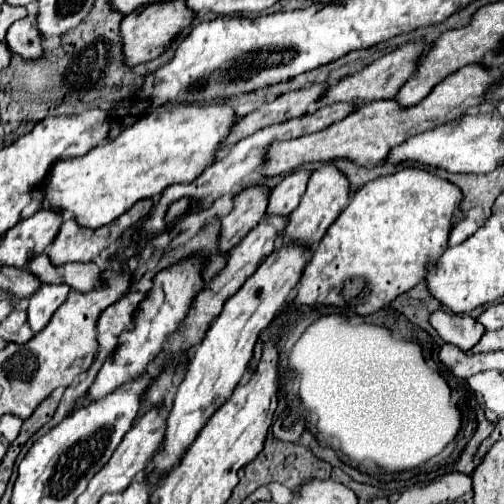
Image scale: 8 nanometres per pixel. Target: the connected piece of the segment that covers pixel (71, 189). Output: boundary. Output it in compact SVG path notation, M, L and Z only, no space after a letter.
M209 101L207 105L183 103L169 111L155 109L139 117L131 127L125 127L115 139L93 147L81 157L55 163L53 171L49 173L49 179L45 179L43 185L45 201L53 209L69 211L83 227L107 225L119 215L123 215L139 199L155 197L173 183L193 183L209 165L217 161L217 153L237 121L239 117L235 113L235 107L217 101Z

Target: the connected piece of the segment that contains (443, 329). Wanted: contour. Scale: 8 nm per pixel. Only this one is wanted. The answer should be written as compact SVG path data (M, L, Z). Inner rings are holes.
M441 309L431 313L429 323L435 327L435 331L439 333L439 337L445 343L457 345L461 351L467 351L473 345L477 345L481 335L485 333L481 323L477 323L473 317L447 313L447 311L441 311Z

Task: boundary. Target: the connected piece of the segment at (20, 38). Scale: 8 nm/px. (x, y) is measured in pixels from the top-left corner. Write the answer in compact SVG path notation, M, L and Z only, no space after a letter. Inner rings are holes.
M29 13L25 19L13 23L5 43L13 53L19 53L25 59L39 59L43 55L43 37L37 29L37 13Z

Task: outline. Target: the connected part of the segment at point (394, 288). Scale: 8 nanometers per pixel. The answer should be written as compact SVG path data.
M405 167L397 173L383 175L369 181L365 187L353 193L349 205L343 209L343 213L327 229L321 243L315 247L313 257L307 263L301 283L297 287L295 303L307 303L307 305L323 303L323 305L343 307L345 305L341 297L343 283L351 277L357 277L367 281L371 293L367 303L359 305L355 311L359 315L369 315L379 311L381 307L389 305L397 295L409 291L411 287L415 287L419 281L427 277L433 263L437 263L447 249L453 217L459 213L459 205L461 205L461 189L419 167Z

